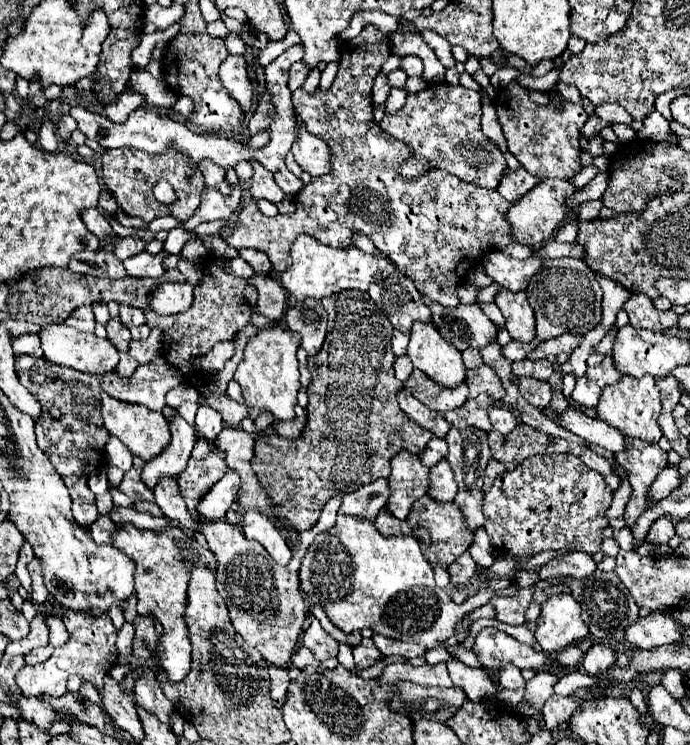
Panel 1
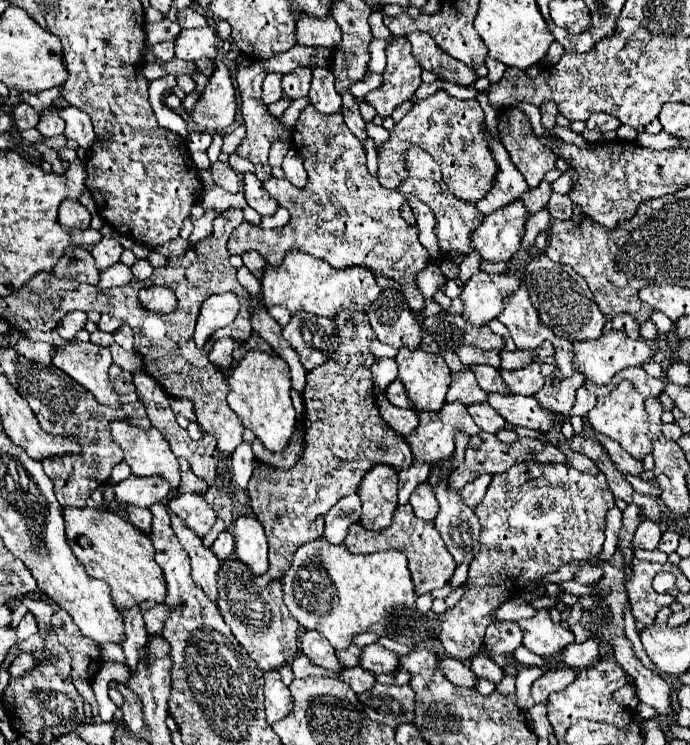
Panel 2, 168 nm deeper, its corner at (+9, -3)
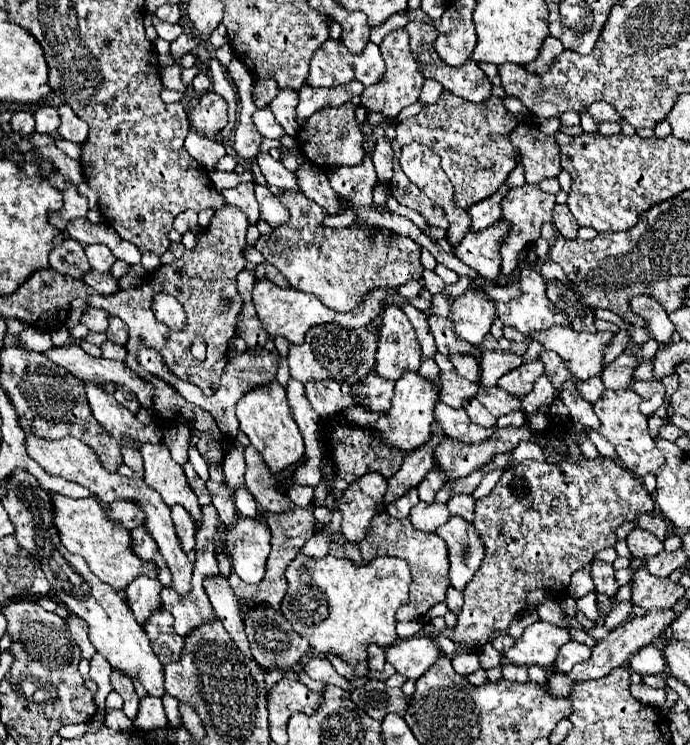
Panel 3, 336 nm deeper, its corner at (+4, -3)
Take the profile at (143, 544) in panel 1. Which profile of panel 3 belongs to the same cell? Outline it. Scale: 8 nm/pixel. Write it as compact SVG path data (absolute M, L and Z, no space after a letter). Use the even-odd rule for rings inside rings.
M51 493L51 505L53 505L53 525L61 537L63 547L69 553L81 555L89 569L107 585L111 585L117 591L123 591L139 573L147 573L151 577L157 577L155 565L147 565L147 561L139 561L131 549L127 549L127 529L119 529L119 525L107 525L103 521L105 509L93 499L71 499L59 493Z

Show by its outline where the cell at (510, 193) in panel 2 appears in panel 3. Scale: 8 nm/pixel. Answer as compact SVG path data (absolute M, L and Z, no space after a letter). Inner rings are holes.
M501 185L501 189L495 191L491 197L465 209L471 217L471 227L469 227L471 233L483 231L501 219L501 199L507 195L507 191L509 191L507 185Z

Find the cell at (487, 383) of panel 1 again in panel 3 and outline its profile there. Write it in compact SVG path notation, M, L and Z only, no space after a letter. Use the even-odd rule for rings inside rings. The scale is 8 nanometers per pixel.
M445 371L445 373L441 373L439 399L441 399L445 405L453 407L453 409L459 409L467 397L475 397L477 389L479 389L477 383L469 383L467 379L459 377L455 371Z

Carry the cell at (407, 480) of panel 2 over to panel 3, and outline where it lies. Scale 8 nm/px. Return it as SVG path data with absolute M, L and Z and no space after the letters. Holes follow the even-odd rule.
M409 489L403 497L399 497L399 499L397 499L391 507L387 507L385 511L387 511L391 517L395 517L395 519L405 519L405 517L409 517L409 511L411 511L413 505L417 505L417 501L419 501L417 489Z

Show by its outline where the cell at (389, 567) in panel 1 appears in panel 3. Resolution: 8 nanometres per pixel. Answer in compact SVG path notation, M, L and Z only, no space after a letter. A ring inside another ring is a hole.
M297 555L285 571L285 579L289 589L281 603L281 613L291 623L293 631L299 633L303 639L309 641L311 649L319 655L337 655L351 667L367 659L367 647L371 643L379 647L389 647L397 641L395 633L395 611L407 601L409 597L409 567L403 559L397 557L377 557L373 563L365 567L353 567L347 559L337 559L327 555L323 559L311 559Z

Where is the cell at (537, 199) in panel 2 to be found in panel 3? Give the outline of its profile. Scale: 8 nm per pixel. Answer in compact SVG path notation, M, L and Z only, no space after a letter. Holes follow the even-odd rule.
M525 183L523 187L511 189L503 197L503 201L501 201L501 221L507 221L511 225L509 235L501 243L501 273L503 275L507 275L507 277L513 275L513 271L517 269L519 253L525 251L527 247L531 247L531 243L541 235L541 225L543 223L551 223L553 207L555 207L555 195L543 193L537 185L529 185L529 183Z

